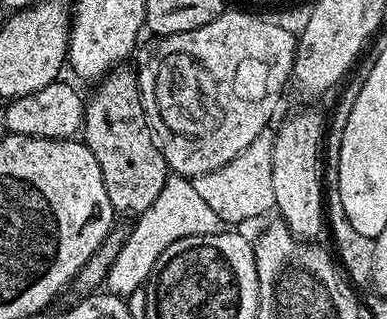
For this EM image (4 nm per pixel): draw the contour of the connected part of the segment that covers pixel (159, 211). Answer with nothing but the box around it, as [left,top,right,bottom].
[106,174,193,297]

